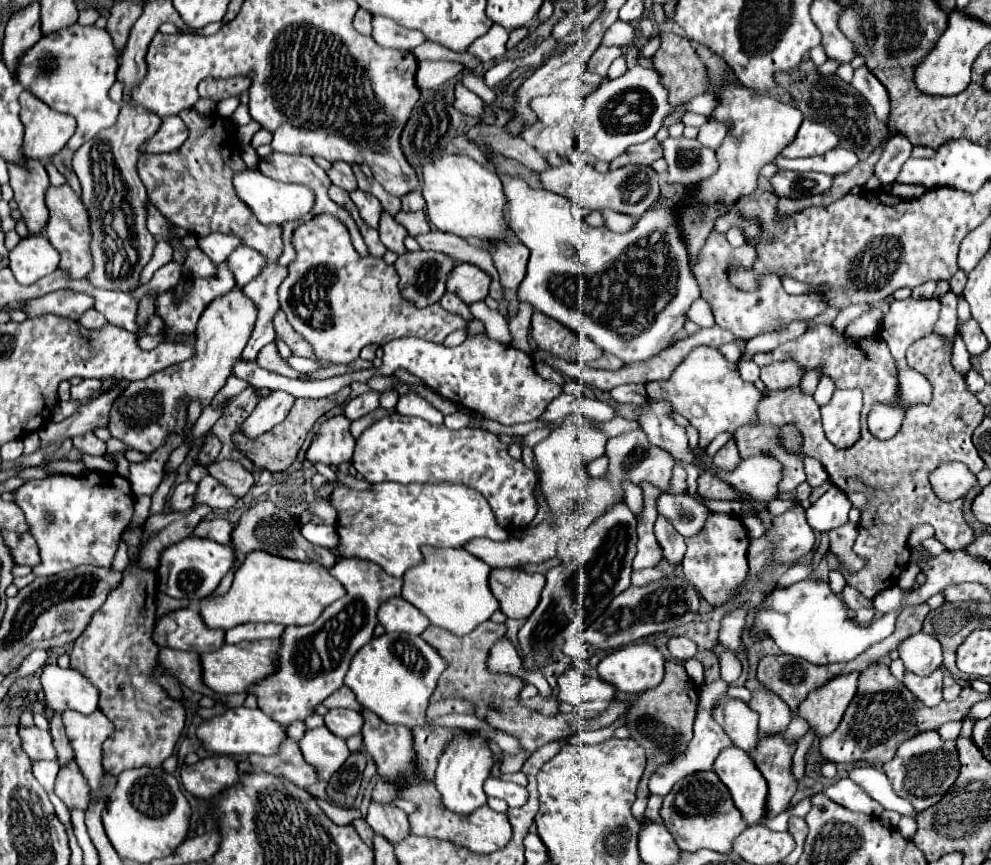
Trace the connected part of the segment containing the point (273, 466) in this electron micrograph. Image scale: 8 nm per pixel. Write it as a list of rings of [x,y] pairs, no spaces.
[[[347,385],[341,391],[337,391],[335,395],[331,395],[331,397],[319,399],[296,398],[295,405],[293,405],[291,411],[289,411],[289,415],[285,417],[285,421],[281,425],[275,425],[271,431],[259,435],[259,439],[253,440],[245,437],[241,429],[237,429],[232,435],[232,442],[235,448],[251,459],[257,467],[269,469],[269,471],[283,471],[283,469],[287,469],[295,461],[297,451],[301,449],[301,445],[303,445],[309,429],[315,425],[315,421],[323,413],[327,413],[329,409],[333,409],[335,405],[343,405],[349,399],[349,393],[351,393],[351,387]]]

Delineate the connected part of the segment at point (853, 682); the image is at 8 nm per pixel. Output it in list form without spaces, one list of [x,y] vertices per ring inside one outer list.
[[[859,673],[839,675],[819,691],[809,693],[807,699],[799,705],[799,715],[805,717],[817,737],[831,735],[831,731],[839,727],[843,713],[857,691],[857,677]]]

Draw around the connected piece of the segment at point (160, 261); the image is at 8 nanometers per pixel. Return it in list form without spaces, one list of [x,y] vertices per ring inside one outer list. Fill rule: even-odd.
[[[159,241],[159,243],[155,245],[153,259],[149,261],[149,265],[143,269],[143,275],[139,277],[139,285],[149,283],[151,277],[153,277],[153,273],[155,273],[159,267],[163,267],[165,263],[169,263],[169,261],[173,261],[173,249],[171,249],[171,245],[169,245],[167,241]]]

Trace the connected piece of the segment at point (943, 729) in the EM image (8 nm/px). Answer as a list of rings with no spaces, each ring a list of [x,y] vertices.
[[[949,721],[939,727],[939,733],[943,739],[957,739],[957,735],[961,733],[961,727],[963,727],[963,721]]]

